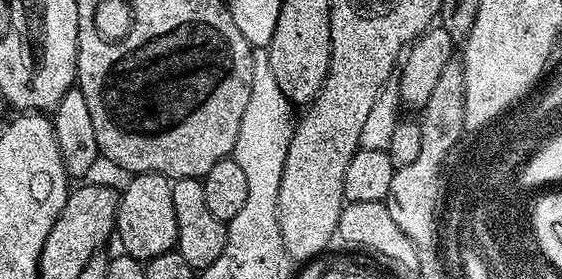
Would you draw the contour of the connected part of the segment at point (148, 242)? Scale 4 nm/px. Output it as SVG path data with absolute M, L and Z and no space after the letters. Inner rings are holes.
M136 172L119 192L119 209L115 215L117 240L123 243L122 251L133 259L146 262L159 254L172 251L177 245L177 210L173 210L171 180L156 172Z

